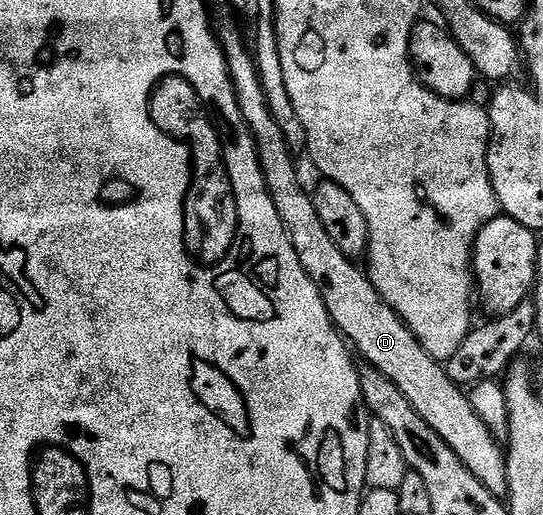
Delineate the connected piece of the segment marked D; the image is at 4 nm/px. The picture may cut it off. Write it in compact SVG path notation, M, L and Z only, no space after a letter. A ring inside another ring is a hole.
M230 17L224 18L219 25L217 22L216 36L228 63L240 115L244 115L244 123L248 123L250 134L254 137L264 183L272 195L272 203L276 203L276 215L280 215L284 223L288 239L296 251L296 259L300 259L300 267L304 267L320 291L335 329L348 339L357 356L361 360L363 357L369 368L379 369L388 375L392 383L396 383L396 387L400 387L400 391L404 391L408 403L416 407L416 415L420 415L420 419L424 419L424 423L428 423L428 427L432 427L432 431L436 431L436 435L440 435L440 439L444 439L444 443L456 451L456 459L460 459L460 463L464 463L464 467L468 467L468 471L472 471L472 475L476 475L476 479L480 479L480 483L484 483L492 495L505 498L508 494L508 475L506 455L499 438L494 437L484 419L476 415L476 407L472 407L467 390L448 376L445 364L428 355L396 310L384 303L371 283L367 270L346 257L344 251L332 243L328 230L324 228L324 219L320 219L320 214L316 212L311 190L302 186L298 161L290 152L284 132L280 131L279 124L269 111L255 54L249 44L246 46L237 23Z

